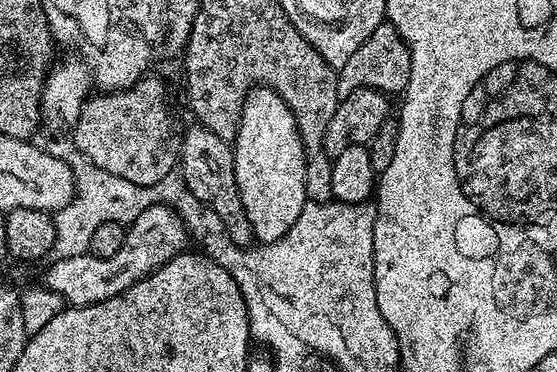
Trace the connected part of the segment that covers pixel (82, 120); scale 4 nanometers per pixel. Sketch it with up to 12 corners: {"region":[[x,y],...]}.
{"region":[[165,84],[90,95],[72,147],[135,186],[179,164]]}

